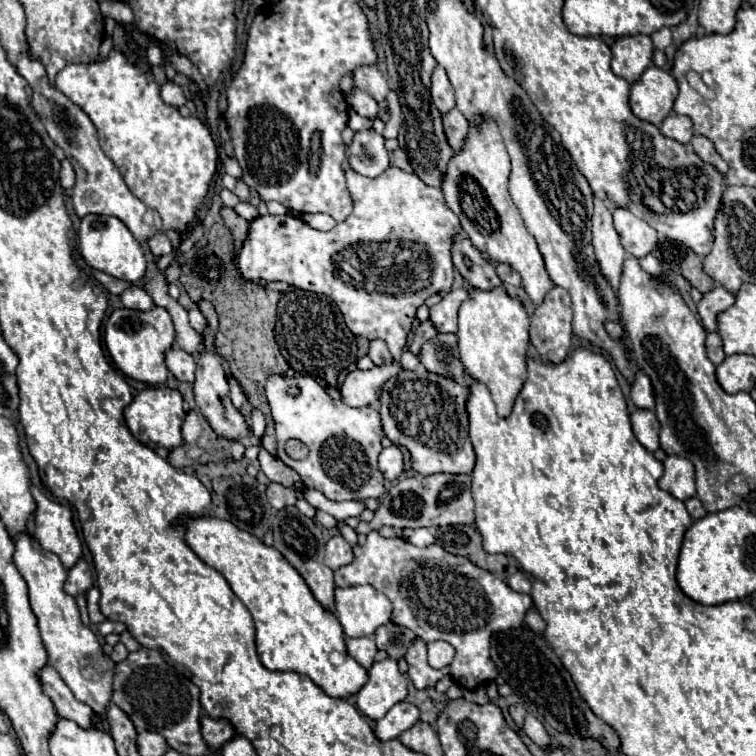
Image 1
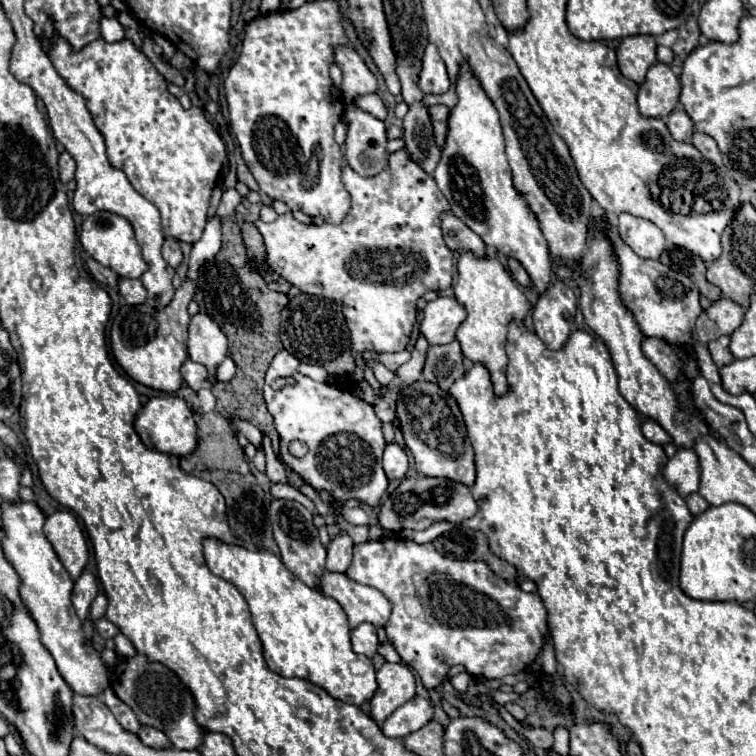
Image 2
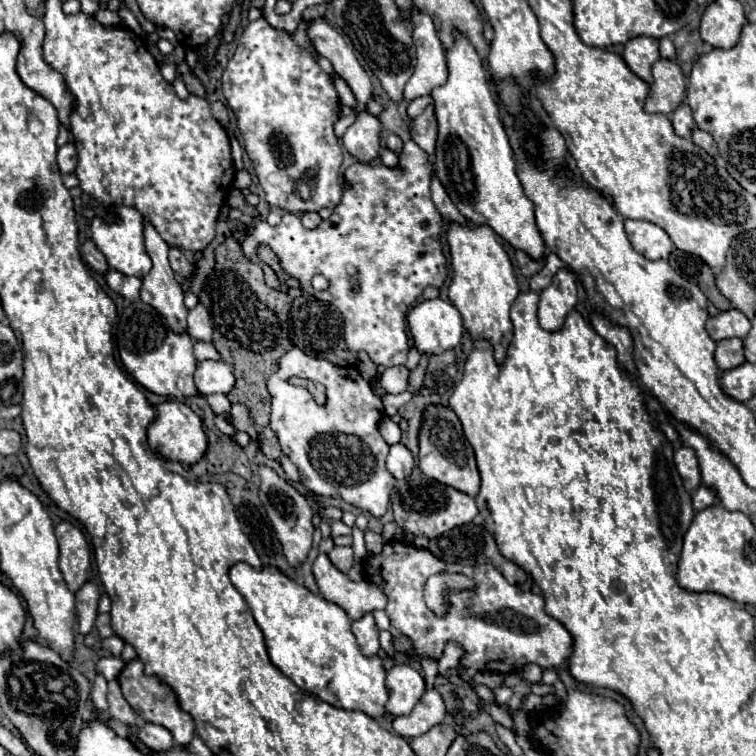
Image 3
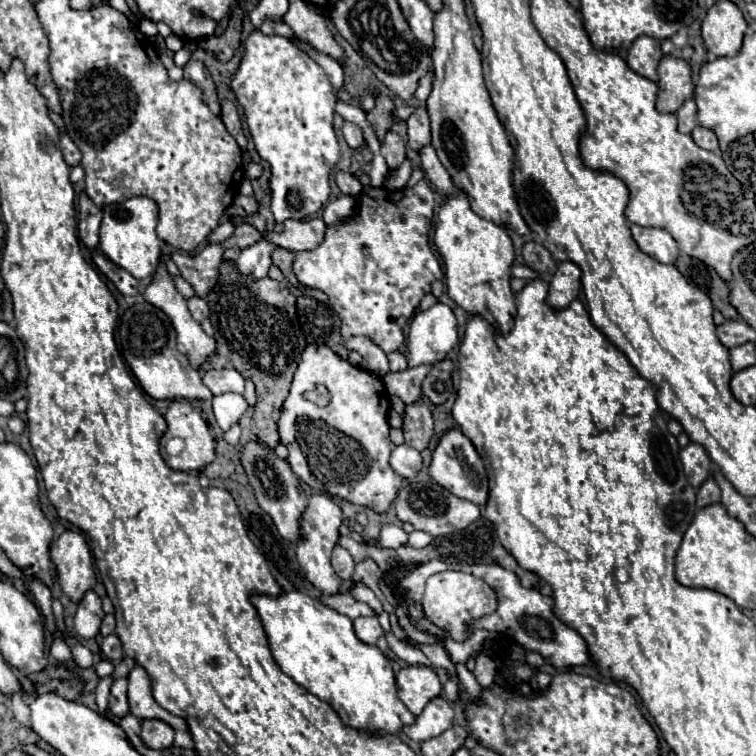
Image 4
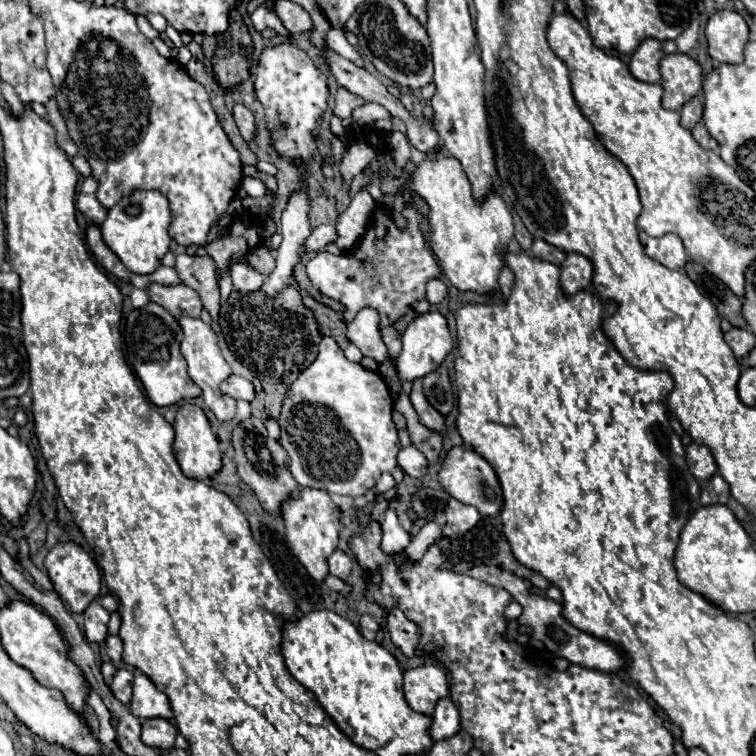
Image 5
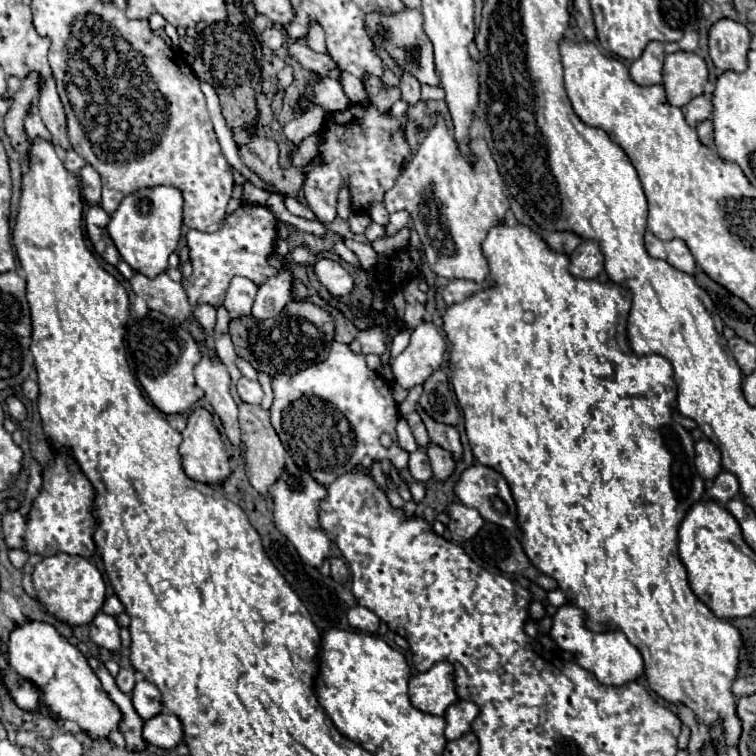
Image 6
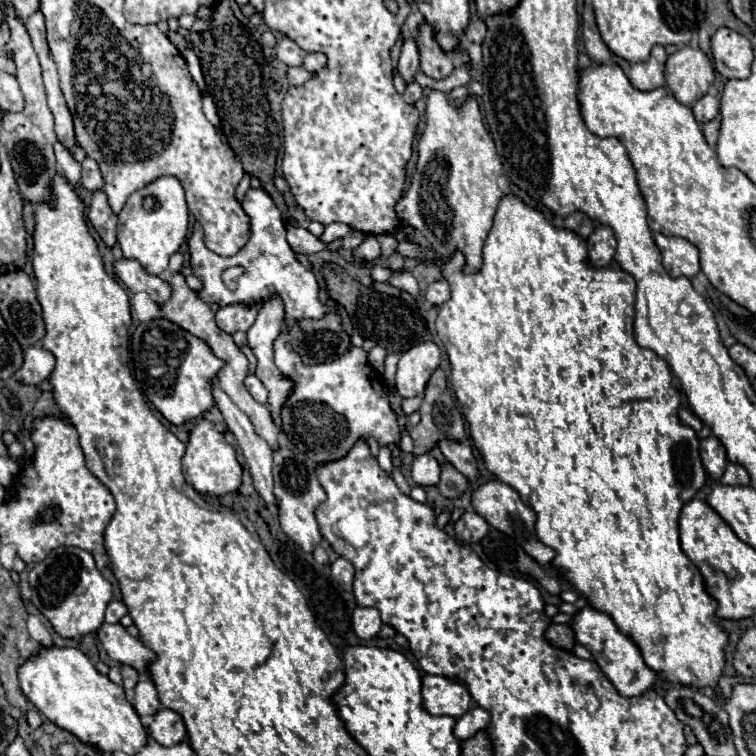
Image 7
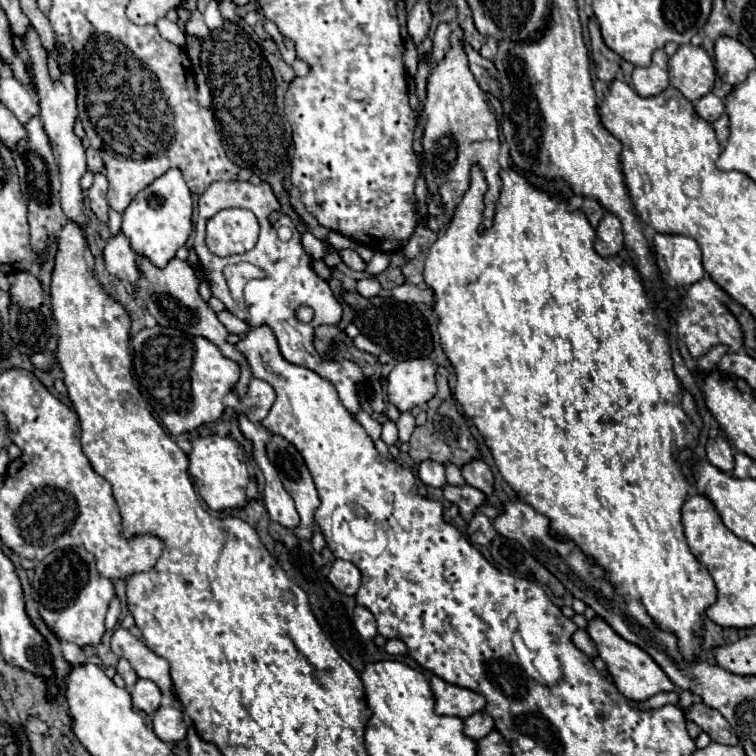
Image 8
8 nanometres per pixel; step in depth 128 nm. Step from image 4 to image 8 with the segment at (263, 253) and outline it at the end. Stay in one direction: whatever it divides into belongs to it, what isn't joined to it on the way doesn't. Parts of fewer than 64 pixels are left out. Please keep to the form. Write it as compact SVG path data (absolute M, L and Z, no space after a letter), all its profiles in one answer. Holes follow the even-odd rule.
M222 310L220 314L218 314L218 320L226 326L226 330L228 332L232 332L232 334L244 334L244 332L250 332L252 328L244 322L244 320L240 320L240 318L236 318L232 312L228 312L228 310Z

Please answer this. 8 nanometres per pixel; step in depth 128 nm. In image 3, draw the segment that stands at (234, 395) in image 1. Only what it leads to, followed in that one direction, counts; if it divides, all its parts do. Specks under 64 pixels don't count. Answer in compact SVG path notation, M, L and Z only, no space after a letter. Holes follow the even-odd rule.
M195 341L194 342L194 356L197 361L212 359L219 361L220 357L213 344Z

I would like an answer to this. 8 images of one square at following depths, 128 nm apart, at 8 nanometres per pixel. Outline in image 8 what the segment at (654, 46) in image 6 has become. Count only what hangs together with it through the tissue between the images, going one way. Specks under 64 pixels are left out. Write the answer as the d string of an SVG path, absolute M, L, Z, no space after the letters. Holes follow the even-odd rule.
M664 50L652 54L652 64L632 72L632 84L640 96L656 96L668 88L668 56Z

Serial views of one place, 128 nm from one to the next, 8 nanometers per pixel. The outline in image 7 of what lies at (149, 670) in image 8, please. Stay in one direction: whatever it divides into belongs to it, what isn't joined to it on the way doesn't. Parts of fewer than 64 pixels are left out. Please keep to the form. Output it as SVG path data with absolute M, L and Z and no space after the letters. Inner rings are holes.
M102 624L98 628L98 640L102 642L108 656L120 664L128 664L138 672L148 672L146 666L152 660L152 652L144 644L130 636L122 624Z

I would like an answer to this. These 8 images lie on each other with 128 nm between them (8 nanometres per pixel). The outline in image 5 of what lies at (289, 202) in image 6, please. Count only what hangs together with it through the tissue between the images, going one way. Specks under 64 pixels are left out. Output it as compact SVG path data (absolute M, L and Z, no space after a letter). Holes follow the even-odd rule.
M244 178L242 180L242 188L246 190L246 194L248 196L264 196L264 194L270 194L270 190L262 184L262 180L258 180L258 178Z

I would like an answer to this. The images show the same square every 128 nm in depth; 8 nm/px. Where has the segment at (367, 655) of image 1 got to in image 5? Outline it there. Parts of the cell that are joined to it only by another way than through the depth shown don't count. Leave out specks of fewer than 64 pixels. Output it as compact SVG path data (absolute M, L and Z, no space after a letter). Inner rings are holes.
M364 614L364 616L360 618L360 622L358 622L358 630L360 630L360 634L362 634L366 640L374 640L374 638L376 638L376 632L380 630L380 626L378 626L378 622L376 622L372 616Z

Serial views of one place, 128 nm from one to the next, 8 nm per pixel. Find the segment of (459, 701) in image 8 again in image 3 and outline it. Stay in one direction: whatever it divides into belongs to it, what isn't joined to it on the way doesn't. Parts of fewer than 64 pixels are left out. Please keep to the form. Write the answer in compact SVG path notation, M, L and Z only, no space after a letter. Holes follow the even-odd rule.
M396 664L386 672L388 702L386 712L392 716L402 716L412 712L420 696L426 690L424 678L408 664Z

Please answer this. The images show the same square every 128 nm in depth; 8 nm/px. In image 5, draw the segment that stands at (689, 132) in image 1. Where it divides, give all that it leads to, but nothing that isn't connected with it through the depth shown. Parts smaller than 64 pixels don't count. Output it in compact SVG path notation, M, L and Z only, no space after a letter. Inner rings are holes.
M690 100L690 102L686 102L684 106L682 106L682 112L680 112L680 124L684 126L684 128L688 128L688 130L692 130L700 120L702 120L702 104L700 104L700 100Z

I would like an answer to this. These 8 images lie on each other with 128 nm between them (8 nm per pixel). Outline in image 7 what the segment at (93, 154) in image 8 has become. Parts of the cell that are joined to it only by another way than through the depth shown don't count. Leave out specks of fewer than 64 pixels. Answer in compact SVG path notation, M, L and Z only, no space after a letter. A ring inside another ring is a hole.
M86 158L82 162L82 178L80 178L82 186L88 190L88 192L96 192L102 188L104 180L102 180L102 174L100 174L100 168L98 164L92 160L92 158Z

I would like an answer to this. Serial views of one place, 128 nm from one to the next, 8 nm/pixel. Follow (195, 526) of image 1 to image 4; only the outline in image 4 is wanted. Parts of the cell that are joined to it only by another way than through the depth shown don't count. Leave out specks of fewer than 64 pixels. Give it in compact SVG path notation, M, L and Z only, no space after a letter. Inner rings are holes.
M298 590L278 596L250 594L250 602L258 610L272 656L282 672L310 694L328 702L348 726L398 734L404 724L412 724L414 716L398 698L396 678L388 658L376 646L368 646L356 638L348 616Z

